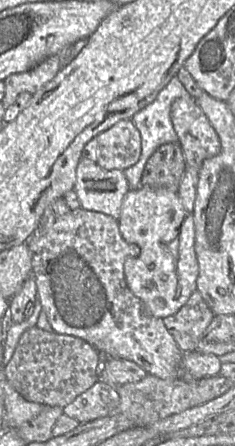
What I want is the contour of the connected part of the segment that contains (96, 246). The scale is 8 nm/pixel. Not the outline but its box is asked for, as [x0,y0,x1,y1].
[27,208,183,379]

